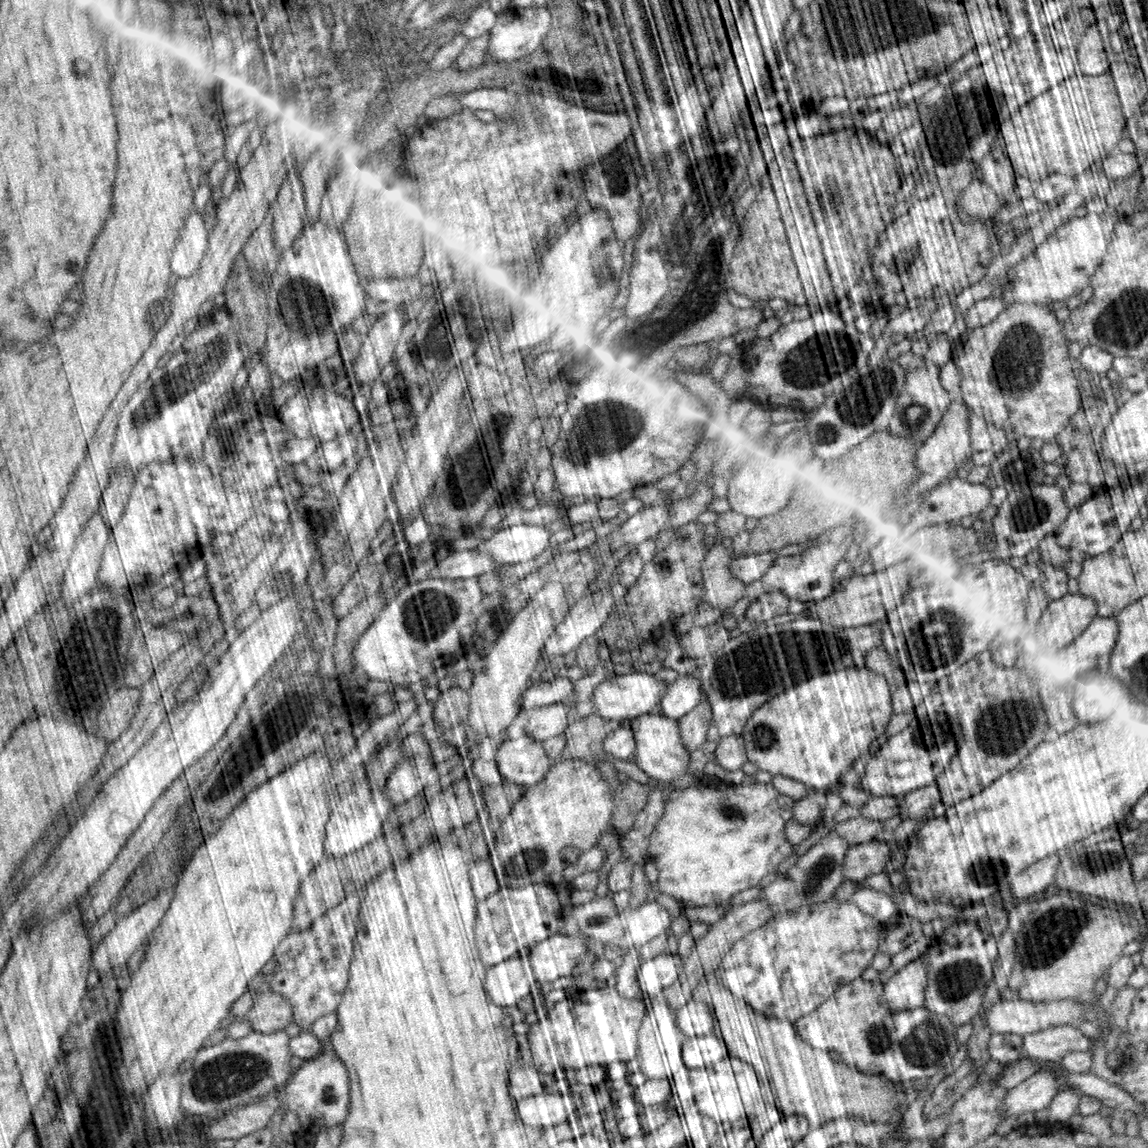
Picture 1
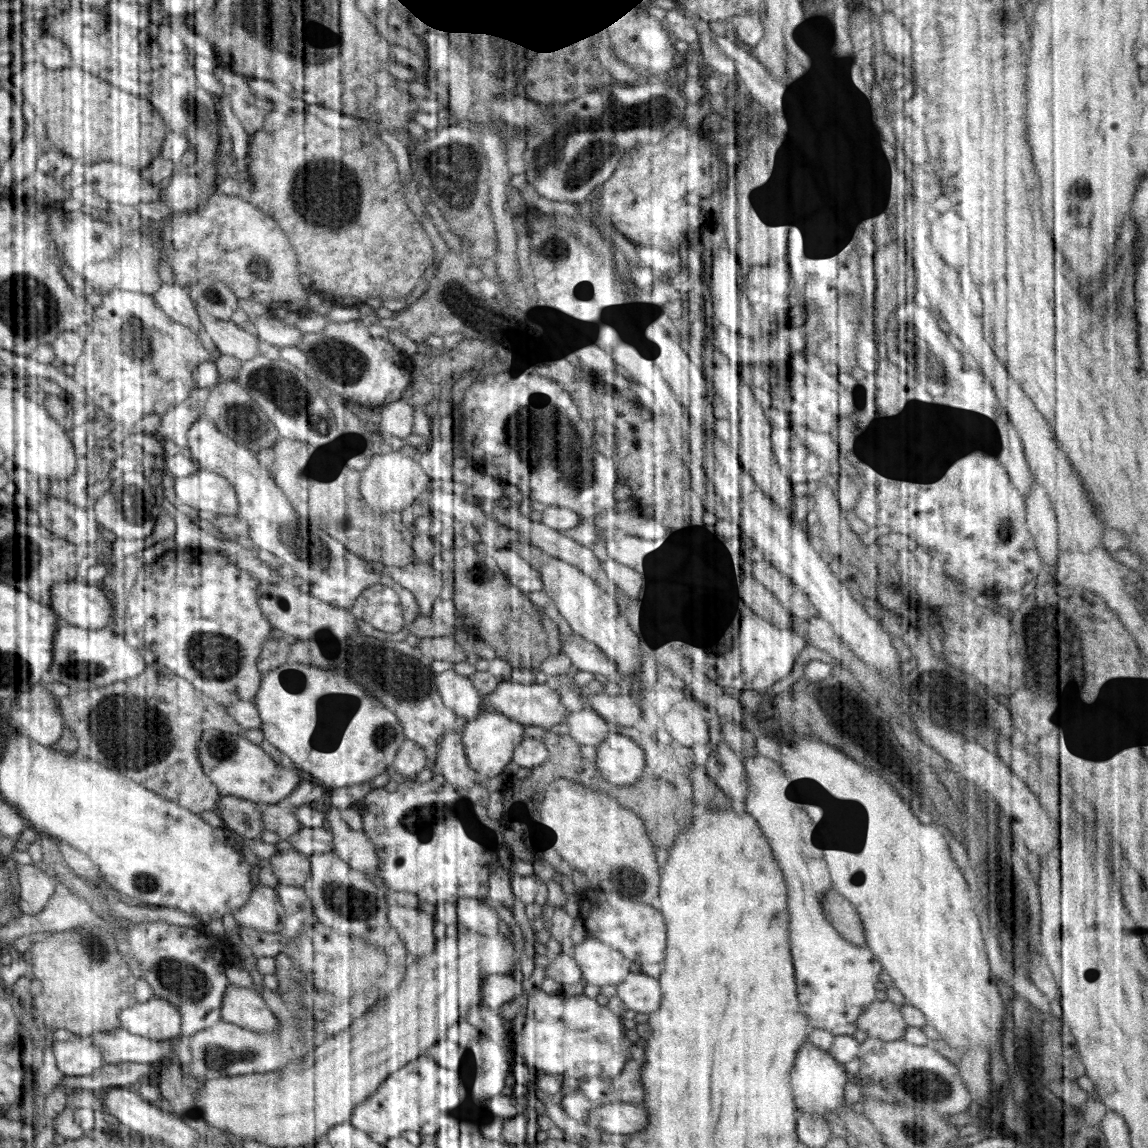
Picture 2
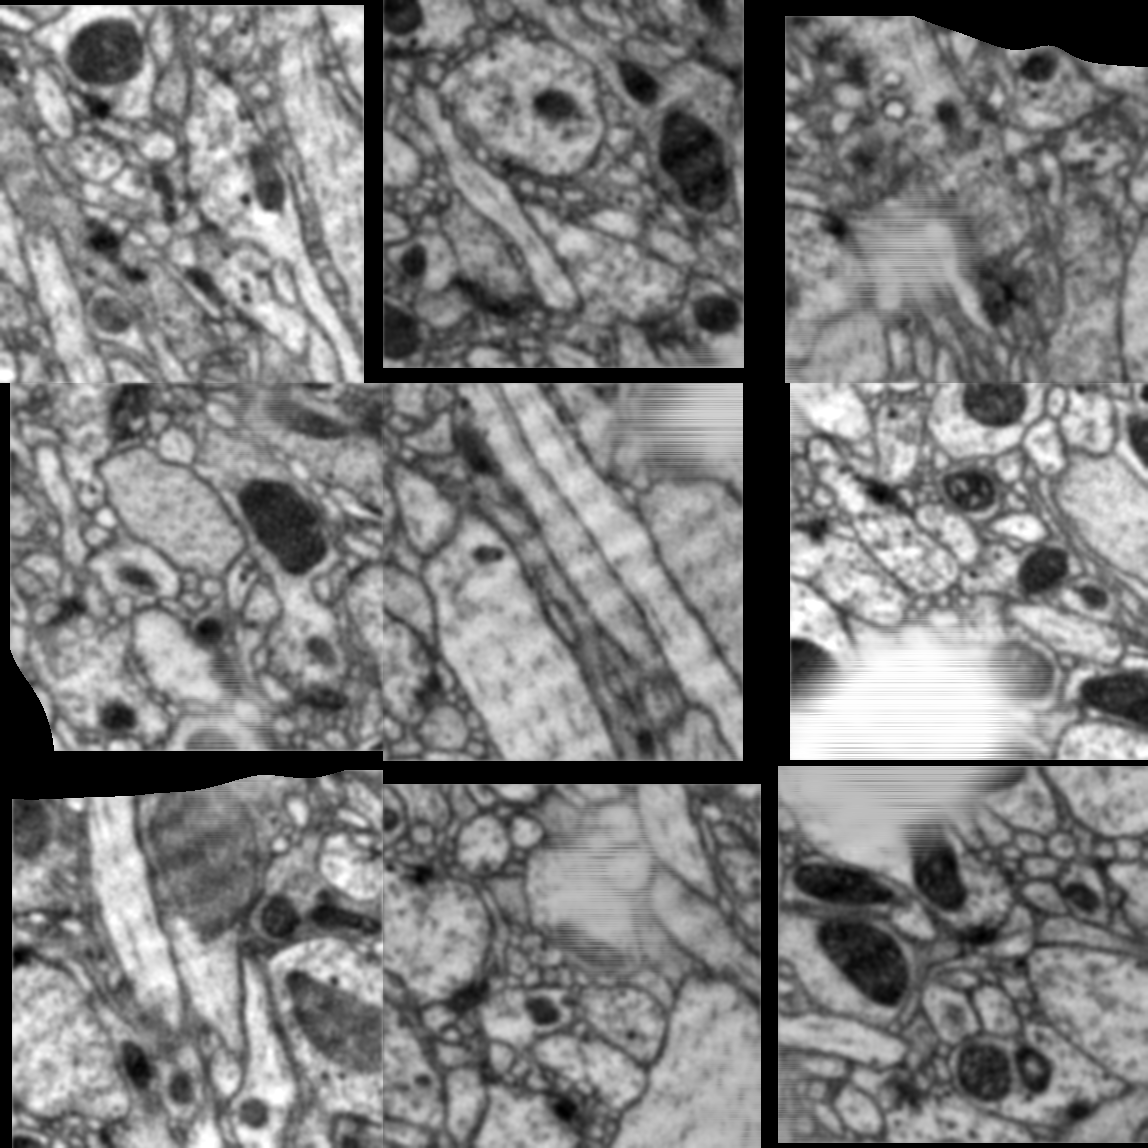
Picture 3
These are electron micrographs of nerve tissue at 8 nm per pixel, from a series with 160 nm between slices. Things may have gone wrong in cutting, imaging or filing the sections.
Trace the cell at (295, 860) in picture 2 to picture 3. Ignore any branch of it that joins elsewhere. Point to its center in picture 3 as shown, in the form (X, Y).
(1042, 896)

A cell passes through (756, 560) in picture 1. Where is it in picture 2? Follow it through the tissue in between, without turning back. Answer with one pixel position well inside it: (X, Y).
(423, 582)

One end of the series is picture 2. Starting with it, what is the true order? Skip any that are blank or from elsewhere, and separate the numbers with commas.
2, 1, 3

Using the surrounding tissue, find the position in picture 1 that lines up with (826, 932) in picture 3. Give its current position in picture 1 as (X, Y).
(1099, 911)

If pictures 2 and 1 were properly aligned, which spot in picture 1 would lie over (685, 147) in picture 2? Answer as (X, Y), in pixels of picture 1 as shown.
(470, 153)

